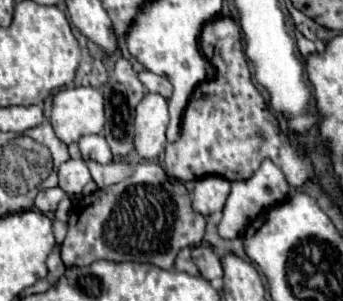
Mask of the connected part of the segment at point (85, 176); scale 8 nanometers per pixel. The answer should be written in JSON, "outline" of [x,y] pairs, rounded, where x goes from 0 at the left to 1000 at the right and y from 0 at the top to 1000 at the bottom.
{"outline":[[[198,532],[169,558],[175,625],[204,651],[239,651],[245,618],[262,605],[262,571],[245,532]]]}

